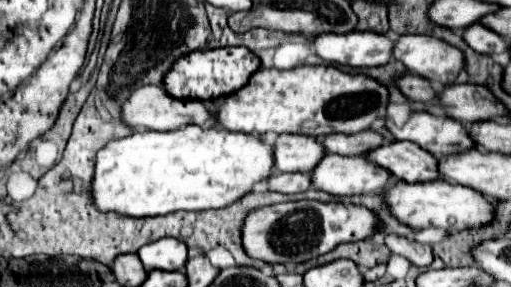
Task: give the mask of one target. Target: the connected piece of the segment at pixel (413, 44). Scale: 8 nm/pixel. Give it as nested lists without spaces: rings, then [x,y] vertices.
[[[401,35],[393,45],[393,57],[401,61],[409,73],[421,75],[429,81],[437,81],[441,85],[449,85],[455,81],[459,71],[463,69],[463,53],[455,47],[449,47],[445,41],[427,37],[427,35]]]

